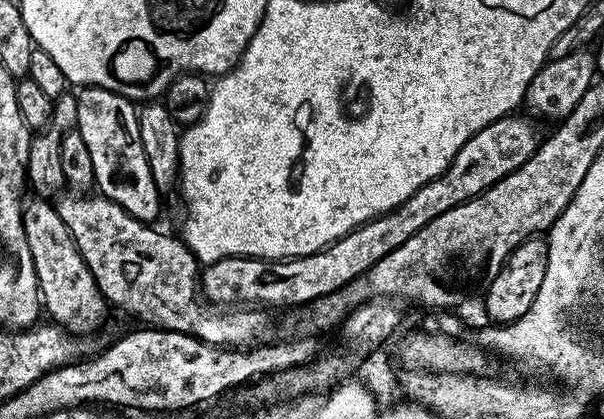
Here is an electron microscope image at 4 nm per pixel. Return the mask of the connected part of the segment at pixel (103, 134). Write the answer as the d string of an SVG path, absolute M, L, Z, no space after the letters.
M86 86L74 101L77 112L75 129L86 140L93 164L95 189L120 205L132 217L145 223L155 223L160 214L161 187L150 172L150 160L146 160L146 148L142 148L142 132L138 132L140 116L137 103L106 88Z

